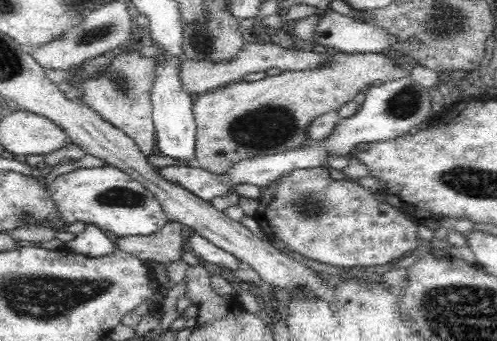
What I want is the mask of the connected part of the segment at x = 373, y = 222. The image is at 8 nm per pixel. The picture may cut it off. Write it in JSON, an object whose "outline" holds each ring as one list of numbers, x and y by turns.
{"outline":[[330,165,319,167,299,167,259,185,259,205,254,217,264,235,274,236,298,257,305,257,322,264,345,267,369,267,400,263,402,258,412,254,418,243,415,218,398,210,387,202,378,202,372,194,357,184,354,179,331,178]]}

